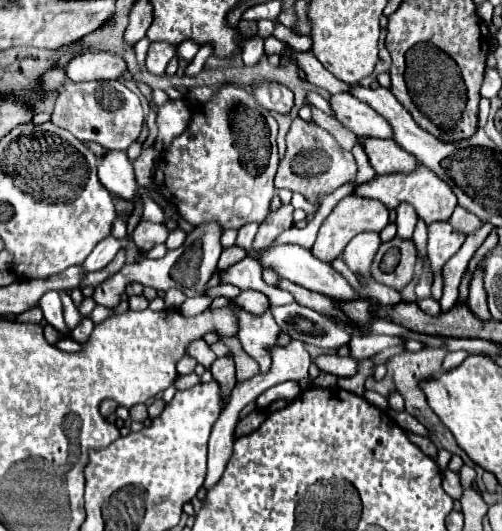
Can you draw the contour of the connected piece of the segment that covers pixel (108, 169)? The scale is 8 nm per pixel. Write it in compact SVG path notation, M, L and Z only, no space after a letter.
M121 150L105 152L105 156L101 158L101 164L99 164L99 180L109 192L119 194L131 202L137 196L139 186L135 182L133 166L131 166L127 154Z

